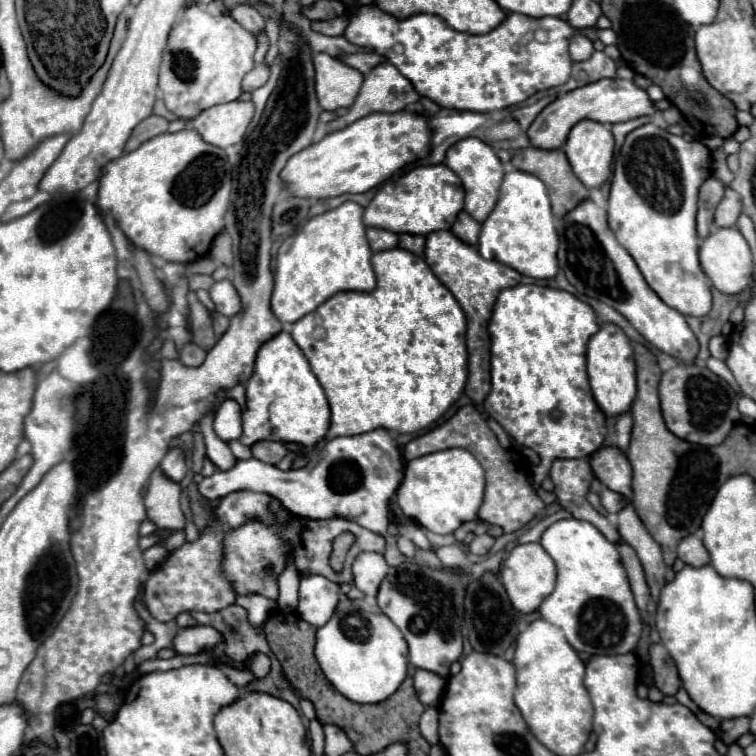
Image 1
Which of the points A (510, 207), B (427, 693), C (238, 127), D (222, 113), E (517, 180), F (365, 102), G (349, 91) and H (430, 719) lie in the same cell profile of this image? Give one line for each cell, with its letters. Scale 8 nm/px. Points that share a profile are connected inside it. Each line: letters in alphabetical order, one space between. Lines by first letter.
A E
B
C D
F
G
H

